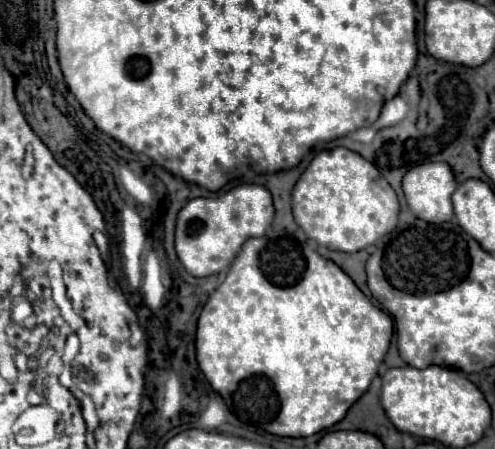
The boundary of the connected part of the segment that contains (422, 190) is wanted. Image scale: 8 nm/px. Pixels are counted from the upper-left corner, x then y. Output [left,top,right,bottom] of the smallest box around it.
[403,163,457,223]

